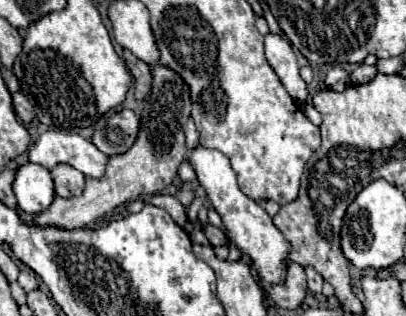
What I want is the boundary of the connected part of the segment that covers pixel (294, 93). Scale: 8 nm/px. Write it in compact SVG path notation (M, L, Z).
M268 34L264 38L264 48L266 48L266 60L268 60L268 64L274 68L274 72L280 78L280 82L288 90L288 94L298 104L304 104L308 100L308 84L298 74L296 56L294 56L290 44L282 36Z

